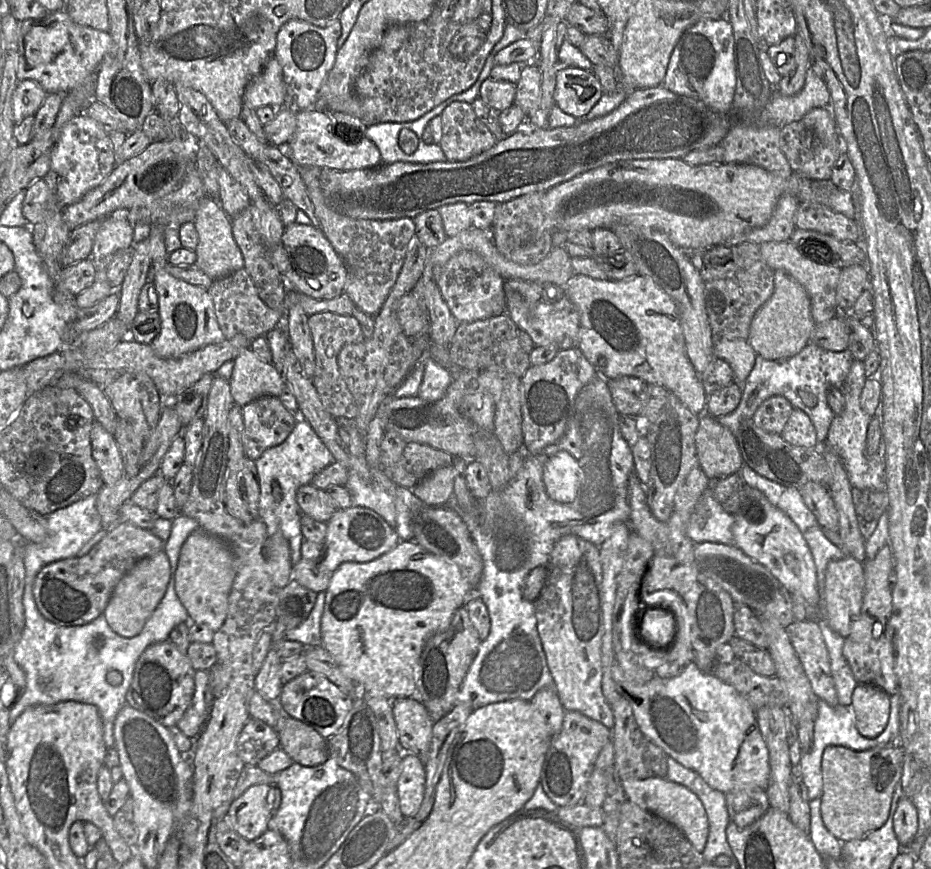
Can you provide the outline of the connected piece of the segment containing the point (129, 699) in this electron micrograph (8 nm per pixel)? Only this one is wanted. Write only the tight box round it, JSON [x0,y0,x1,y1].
[126,639,194,726]

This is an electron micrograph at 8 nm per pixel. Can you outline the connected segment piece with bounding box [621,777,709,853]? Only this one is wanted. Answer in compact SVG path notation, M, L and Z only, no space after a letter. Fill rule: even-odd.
M661 777L628 778L621 780L621 784L627 800L678 827L693 847L702 853L708 839L709 822L703 803L694 792L681 784Z

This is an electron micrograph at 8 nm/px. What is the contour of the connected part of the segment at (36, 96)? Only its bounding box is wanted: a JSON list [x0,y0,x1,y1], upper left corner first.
[13,79,48,123]

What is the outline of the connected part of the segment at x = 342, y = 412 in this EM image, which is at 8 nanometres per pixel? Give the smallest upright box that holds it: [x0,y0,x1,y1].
[308,312,366,419]

